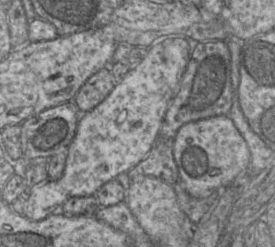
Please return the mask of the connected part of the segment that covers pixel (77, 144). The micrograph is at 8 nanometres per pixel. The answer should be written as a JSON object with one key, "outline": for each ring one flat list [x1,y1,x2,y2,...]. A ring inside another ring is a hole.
{"outline":[[188,36,156,39,143,60,135,68,129,69,123,80,114,85,102,102,88,112,81,112,74,138,67,147,63,175,58,180,47,180,27,192,23,214,26,218,41,221,53,213,62,214,62,204,67,199,94,195,103,184,115,179,122,172,128,173,146,157,157,137,164,115,179,90,191,52,198,42]]}

